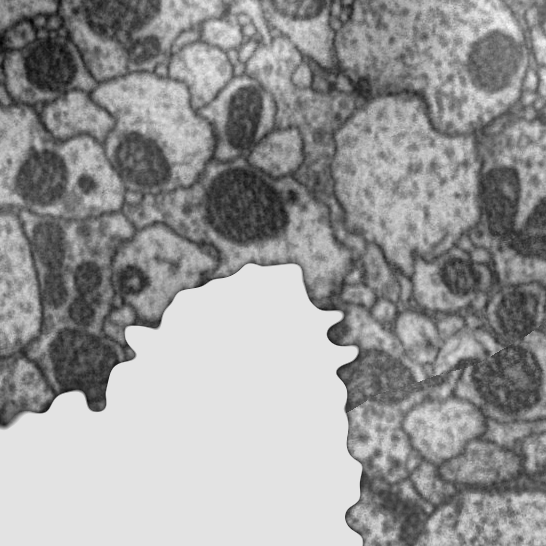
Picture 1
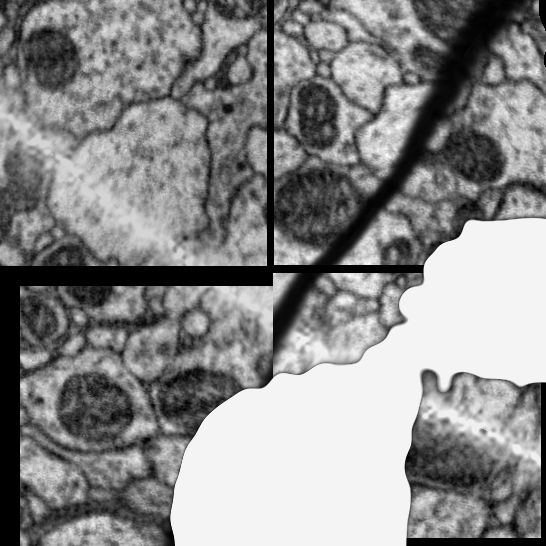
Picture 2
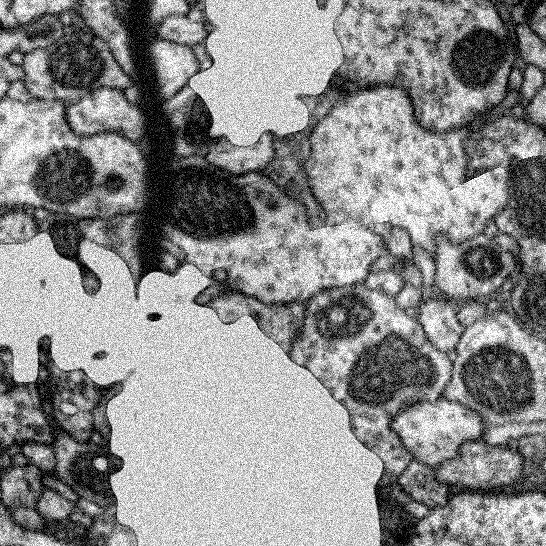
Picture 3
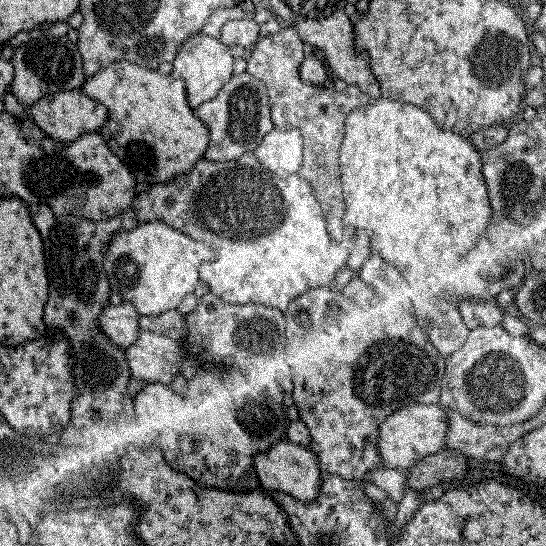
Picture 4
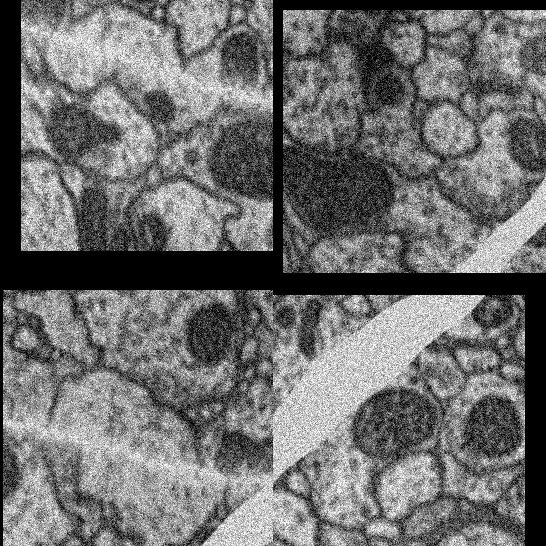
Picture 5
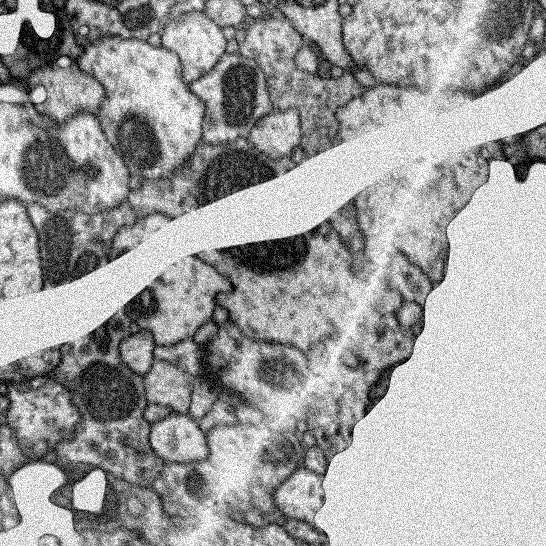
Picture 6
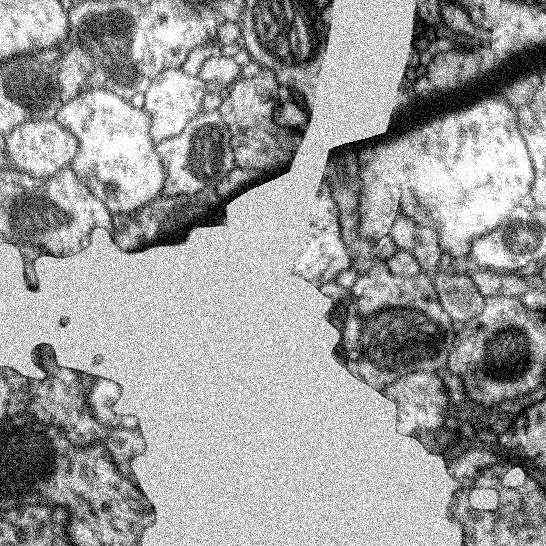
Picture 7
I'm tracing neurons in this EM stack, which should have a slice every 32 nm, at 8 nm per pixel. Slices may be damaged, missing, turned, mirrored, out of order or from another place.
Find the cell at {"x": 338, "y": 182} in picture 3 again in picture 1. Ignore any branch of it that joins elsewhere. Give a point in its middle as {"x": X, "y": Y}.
{"x": 415, "y": 193}

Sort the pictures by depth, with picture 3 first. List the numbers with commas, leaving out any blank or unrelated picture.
3, 1, 6, 2, 4, 5, 7

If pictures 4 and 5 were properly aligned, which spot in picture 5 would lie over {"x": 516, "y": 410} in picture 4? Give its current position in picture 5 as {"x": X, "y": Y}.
{"x": 512, "y": 454}

